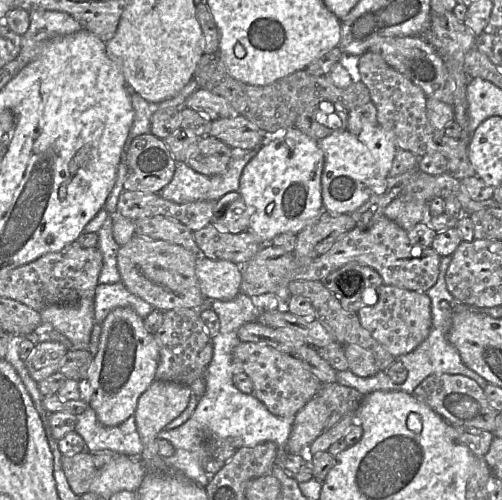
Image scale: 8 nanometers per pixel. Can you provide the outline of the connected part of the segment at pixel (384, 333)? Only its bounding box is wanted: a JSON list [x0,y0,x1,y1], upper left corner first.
[357,284,432,358]

